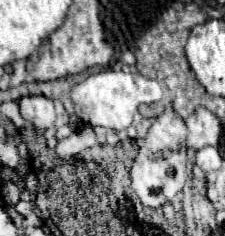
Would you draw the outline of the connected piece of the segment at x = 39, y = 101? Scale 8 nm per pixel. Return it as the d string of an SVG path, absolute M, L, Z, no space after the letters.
M24 96L20 98L20 114L26 122L34 124L36 130L46 130L54 126L56 112L54 102L46 96Z

